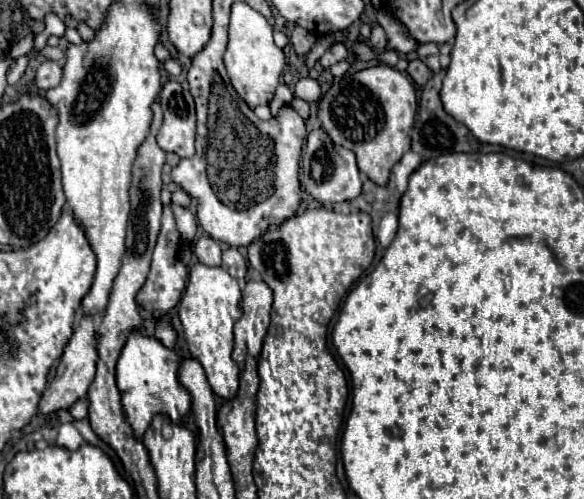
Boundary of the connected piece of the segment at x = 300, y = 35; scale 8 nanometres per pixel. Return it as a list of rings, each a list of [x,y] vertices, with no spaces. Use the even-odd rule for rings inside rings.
[[[295,27],[293,33],[291,33],[291,45],[293,45],[293,51],[295,55],[303,57],[315,43],[315,35],[313,33],[307,33],[307,29],[303,27]]]

